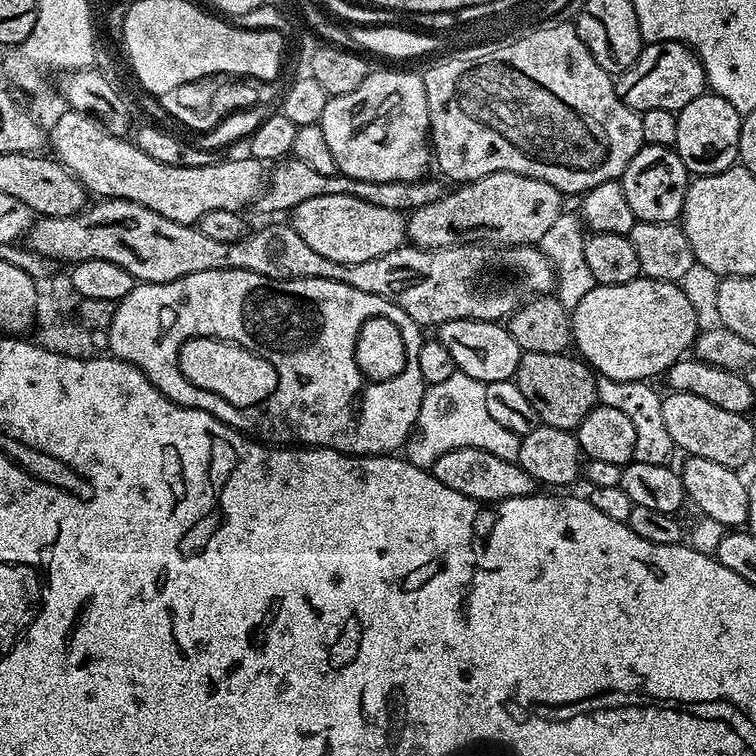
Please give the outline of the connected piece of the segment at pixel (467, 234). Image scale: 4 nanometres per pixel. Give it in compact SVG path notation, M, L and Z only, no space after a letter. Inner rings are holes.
M495 172L482 178L459 185L457 192L445 191L438 202L430 202L421 208L415 208L406 216L406 236L417 248L453 248L455 244L479 244L481 242L493 246L510 244L539 245L546 230L562 213L560 200L562 194L550 182L542 182L538 178L530 178L522 174Z

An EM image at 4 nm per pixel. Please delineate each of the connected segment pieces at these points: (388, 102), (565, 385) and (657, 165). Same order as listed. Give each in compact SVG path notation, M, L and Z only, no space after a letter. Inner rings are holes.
M369 71L366 82L362 82L362 86L358 86L358 90L350 90L350 94L328 97L326 110L322 110L322 118L320 119L319 125L322 130L322 134L326 134L326 142L334 154L334 162L336 163L339 175L349 176L350 178L361 180L362 182L406 182L407 184L411 184L413 180L421 179L421 177L427 173L424 171L427 170L428 164L430 168L430 129L428 126L428 107L426 106L426 86L424 85L424 77L419 71Z
M525 352L520 357L514 379L522 394L526 394L530 406L534 406L540 424L554 426L558 430L572 432L598 403L597 375L583 360L572 354Z
M645 144L638 150L638 154L634 154L634 158L630 158L619 182L626 194L626 202L630 202L630 210L634 210L637 221L663 224L679 221L680 212L686 202L690 174L682 158L678 158L675 147Z

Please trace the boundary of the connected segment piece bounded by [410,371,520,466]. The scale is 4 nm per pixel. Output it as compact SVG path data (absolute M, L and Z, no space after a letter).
M456 371L437 384L425 387L418 400L420 413L416 419L415 431L420 432L420 441L412 448L410 459L413 464L430 466L446 450L477 448L503 460L515 460L520 449L520 437L506 426L500 425L486 410L486 384L470 378L464 372Z

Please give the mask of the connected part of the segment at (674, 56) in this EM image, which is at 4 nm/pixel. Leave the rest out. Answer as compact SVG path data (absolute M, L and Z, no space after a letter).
M677 40L645 43L636 61L625 72L619 73L615 86L619 100L638 113L646 110L670 110L677 113L686 106L686 102L694 102L694 98L706 92L702 62L687 44L679 44Z

